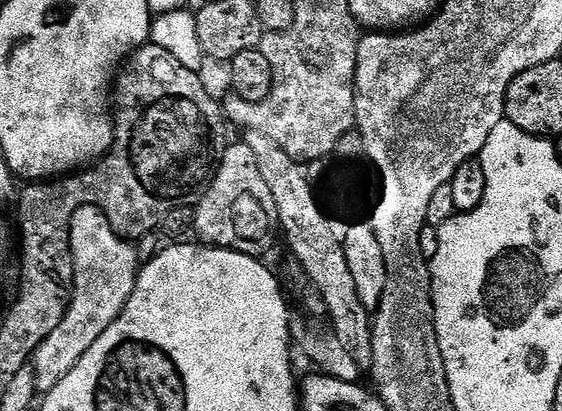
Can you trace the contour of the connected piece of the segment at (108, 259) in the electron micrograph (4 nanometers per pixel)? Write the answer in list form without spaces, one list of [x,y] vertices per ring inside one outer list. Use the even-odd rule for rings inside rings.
[[[82,206],[73,212],[73,224],[71,225],[71,251],[73,252],[73,264],[75,265],[75,295],[71,298],[71,307],[67,310],[65,320],[53,328],[53,336],[46,338],[41,348],[33,359],[33,369],[38,377],[38,389],[50,392],[59,381],[79,363],[81,356],[97,344],[97,340],[107,329],[121,316],[121,312],[129,304],[129,300],[135,291],[135,285],[139,280],[141,261],[139,254],[134,250],[132,243],[113,228],[113,224],[107,219],[107,213],[96,206]]]

